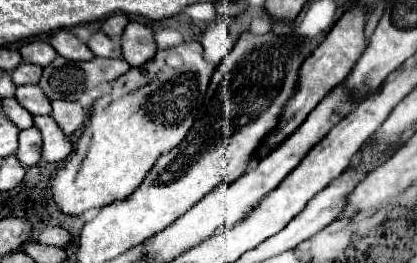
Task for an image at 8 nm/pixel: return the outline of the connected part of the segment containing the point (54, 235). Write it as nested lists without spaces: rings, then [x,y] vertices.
[[[44,226],[38,236],[34,236],[36,242],[42,242],[42,244],[50,244],[50,246],[68,246],[72,242],[72,236],[64,230],[64,228],[58,228],[58,226]]]

